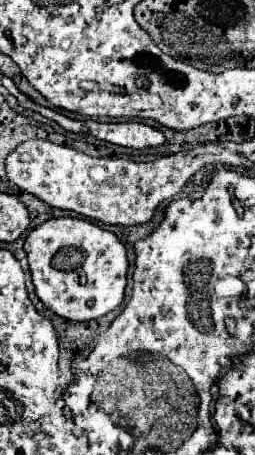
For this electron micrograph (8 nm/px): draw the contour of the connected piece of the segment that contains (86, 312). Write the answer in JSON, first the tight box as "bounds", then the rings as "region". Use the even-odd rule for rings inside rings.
{"bounds":[24,217,128,321],"region":[[[78,217],[50,219],[30,231],[24,243],[36,295],[46,309],[70,321],[98,319],[124,301],[128,257],[122,241],[108,229]]]}

